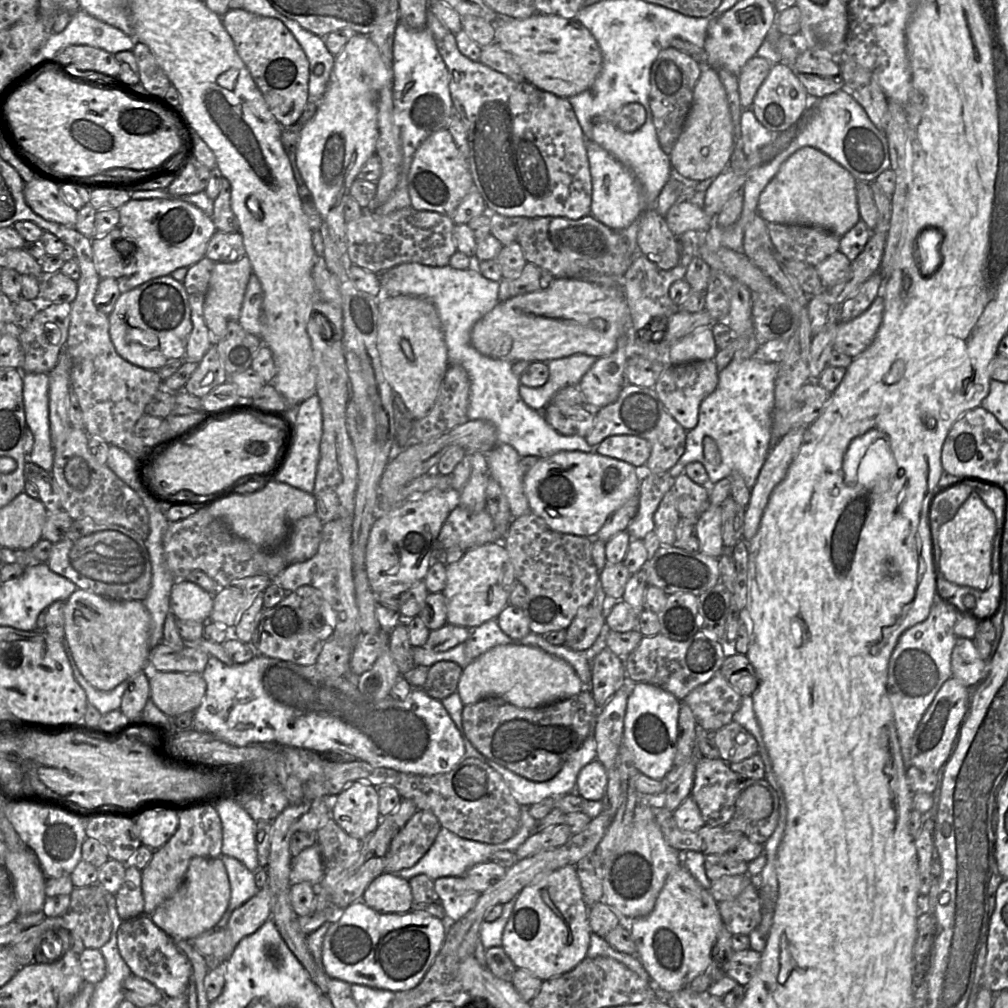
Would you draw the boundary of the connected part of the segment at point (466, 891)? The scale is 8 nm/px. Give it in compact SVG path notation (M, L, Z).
M441 877L434 880L434 888L445 909L445 920L457 922L477 903L480 894L471 888L464 877Z

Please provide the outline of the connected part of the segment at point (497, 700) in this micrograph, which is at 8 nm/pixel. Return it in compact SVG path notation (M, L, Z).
M583 689L580 693L570 698L559 700L550 704L538 706L536 708L519 708L506 702L504 699L500 697L488 696L474 704L464 706L462 712L462 725L467 739L484 756L528 780L534 782L545 782L552 779L562 769L562 767L567 762L569 757L582 746L583 742L590 734L594 734L596 720L599 712L600 712L600 708L596 706L595 700L593 698L590 689Z

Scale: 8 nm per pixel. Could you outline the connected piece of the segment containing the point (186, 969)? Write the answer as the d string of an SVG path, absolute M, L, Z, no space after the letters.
M147 914L122 922L118 929L118 949L132 974L156 986L165 996L187 995L191 967L189 960Z

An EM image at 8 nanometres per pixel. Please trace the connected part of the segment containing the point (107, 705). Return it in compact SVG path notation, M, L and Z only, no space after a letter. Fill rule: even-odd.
M63 639L60 641L62 642L63 648L73 670L73 676L86 693L88 704L96 707L101 715L104 715L112 710L119 709L122 701L122 695L128 686L128 680L121 682L114 689L109 691L100 691L94 688L80 673L67 640Z

